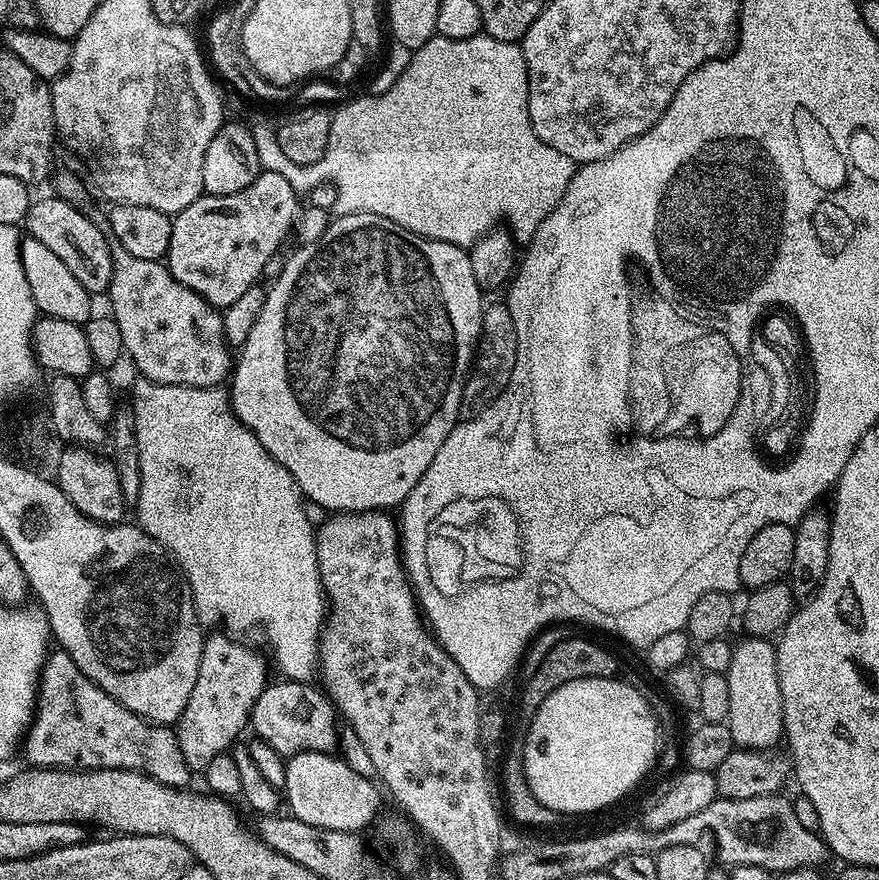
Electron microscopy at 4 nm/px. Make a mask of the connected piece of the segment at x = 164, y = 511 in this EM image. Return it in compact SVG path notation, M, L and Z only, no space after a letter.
M140 378L132 385L130 395L141 472L141 489L138 490L138 498L134 503L137 516L135 519L139 527L156 539L178 565L192 592L196 617L201 625L209 626L208 624L216 624L221 620L229 628L225 629L237 637L261 636L262 639L268 640L268 648L272 651L271 663L274 668L276 663L276 668L284 680L311 681L311 676L315 677L318 672L318 645L320 630L326 619L326 597L320 581L320 572L316 569L316 534L314 527L306 520L303 510L305 499L300 495L300 487L294 482L290 470L278 463L268 453L266 446L262 446L262 442L258 442L258 438L254 438L249 428L234 415L227 387L195 388L189 384L153 384L151 380Z

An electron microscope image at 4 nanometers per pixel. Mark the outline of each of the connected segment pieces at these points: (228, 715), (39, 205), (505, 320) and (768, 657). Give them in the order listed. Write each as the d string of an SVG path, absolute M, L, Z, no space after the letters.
M209 635L205 639L202 662L198 666L198 682L194 682L186 710L182 710L174 725L182 758L186 758L188 767L196 774L203 773L213 758L225 755L239 741L236 739L240 731L249 727L254 702L258 702L270 683L266 660L264 665L263 658L244 645L247 643L231 635L223 635Z
M49 194L41 200L36 198L31 201L22 224L24 228L28 227L27 235L43 242L69 268L70 274L74 274L74 278L86 286L88 292L107 293L112 277L112 244L105 229L100 229L84 210L55 194Z
M488 304L482 314L480 339L476 341L474 363L464 382L460 420L469 420L482 410L486 410L513 383L512 375L516 372L516 355L522 352L522 328L516 325L516 316L504 304Z
M744 638L732 649L729 670L730 714L726 721L733 745L749 750L772 750L784 735L782 690L778 686L776 646L768 638Z

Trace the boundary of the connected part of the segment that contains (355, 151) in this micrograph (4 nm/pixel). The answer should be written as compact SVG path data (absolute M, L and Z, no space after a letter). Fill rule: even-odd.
M436 34L423 46L413 51L412 60L398 78L398 82L394 82L394 86L390 86L390 90L367 95L360 96L353 104L344 104L340 109L335 109L332 112L330 142L326 142L326 154L313 164L290 162L290 158L286 158L286 154L282 154L282 146L278 146L276 128L273 125L253 123L251 125L252 137L254 138L254 146L258 150L258 162L261 169L274 174L282 174L282 178L286 178L286 182L290 182L290 186L298 194L308 194L312 188L320 183L331 181L337 188L337 202L334 207L336 216L378 214L382 218L390 218L390 222L394 222L414 234L438 242L450 242L465 250L471 249L472 245L477 244L487 232L499 229L503 225L500 224L503 220L508 223L505 224L507 231L512 233L512 239L516 241L517 245L531 245L534 234L539 232L548 217L555 213L562 194L566 194L570 182L576 176L578 165L570 158L566 158L566 154L562 154L562 150L554 150L554 146L546 146L546 142L542 142L538 138L538 134L534 134L534 126L530 122L530 110L528 109L526 58L523 47L519 43L502 42L487 34L471 36L468 40L455 40Z

